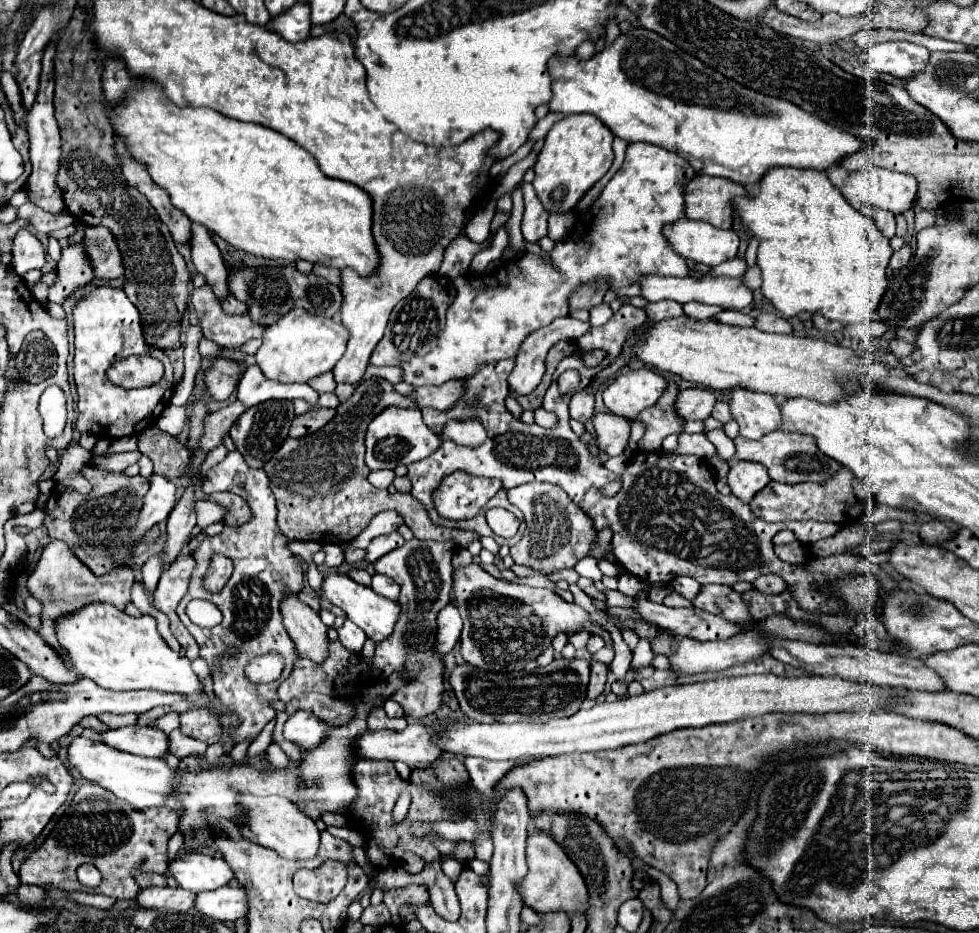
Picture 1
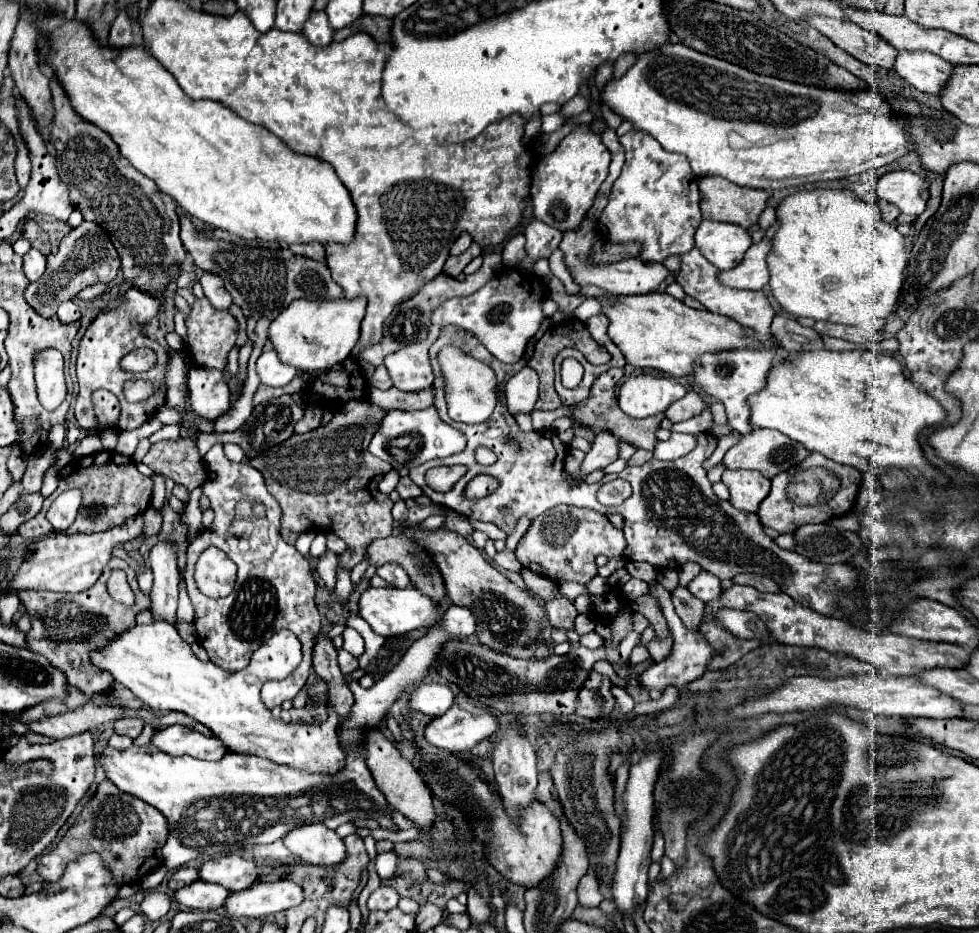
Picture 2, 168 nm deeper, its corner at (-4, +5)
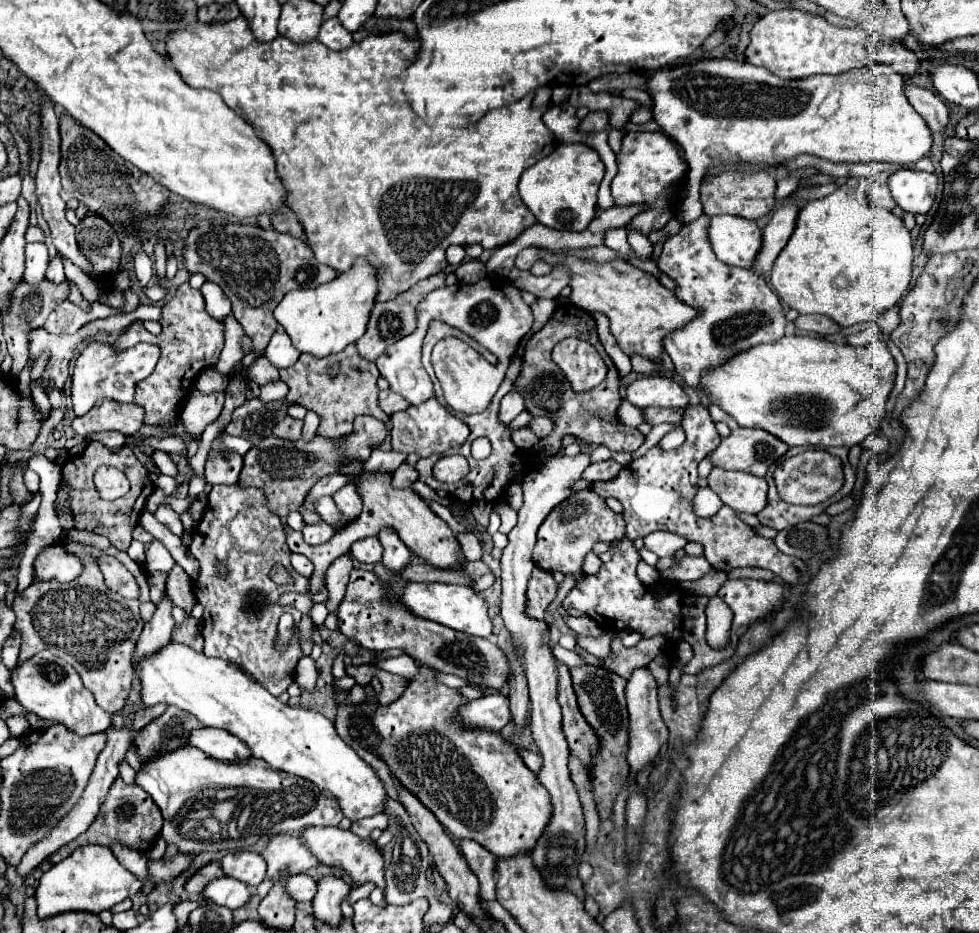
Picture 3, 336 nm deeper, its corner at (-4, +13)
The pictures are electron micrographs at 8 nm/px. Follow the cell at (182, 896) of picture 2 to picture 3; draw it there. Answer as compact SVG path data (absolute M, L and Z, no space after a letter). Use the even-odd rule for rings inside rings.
M219 878L219 880L213 880L205 890L203 890L203 896L211 898L215 904L219 906L227 906L229 910L237 910L241 906L245 906L249 900L251 900L251 890L247 884L235 880L235 878Z

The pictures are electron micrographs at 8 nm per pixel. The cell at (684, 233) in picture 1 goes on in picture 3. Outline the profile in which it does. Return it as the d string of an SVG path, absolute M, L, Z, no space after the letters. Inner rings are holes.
M713 216L709 240L721 262L753 270L761 250L761 228L753 220L739 216Z

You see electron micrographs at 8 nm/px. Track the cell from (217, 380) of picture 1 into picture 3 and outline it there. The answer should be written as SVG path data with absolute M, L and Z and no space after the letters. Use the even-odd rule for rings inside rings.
M193 388L191 396L187 398L183 412L181 412L181 422L191 440L197 440L203 434L203 430L219 418L219 414L223 410L223 400L225 400L223 392L205 396L197 388Z

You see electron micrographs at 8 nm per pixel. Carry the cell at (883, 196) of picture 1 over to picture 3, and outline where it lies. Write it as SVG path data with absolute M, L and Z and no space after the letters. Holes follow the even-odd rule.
M897 170L889 178L895 204L903 212L927 214L937 192L937 176L919 170Z

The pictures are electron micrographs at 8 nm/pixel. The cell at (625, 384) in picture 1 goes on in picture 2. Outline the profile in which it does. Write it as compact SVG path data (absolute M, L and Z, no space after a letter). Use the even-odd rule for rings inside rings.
M639 374L627 378L619 388L619 406L631 418L647 418L665 412L687 390L669 376Z

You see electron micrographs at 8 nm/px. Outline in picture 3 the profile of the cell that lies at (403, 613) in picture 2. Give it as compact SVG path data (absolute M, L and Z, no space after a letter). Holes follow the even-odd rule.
M411 582L401 594L401 602L417 616L439 622L443 626L449 626L453 630L471 634L471 636L481 636L489 638L493 632L493 622L487 614L487 602L467 586L453 586L453 584L419 584Z

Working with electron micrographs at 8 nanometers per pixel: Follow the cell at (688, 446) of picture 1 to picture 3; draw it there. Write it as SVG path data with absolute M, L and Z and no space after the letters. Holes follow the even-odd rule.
M675 428L663 436L663 440L659 442L659 448L673 450L673 448L679 448L683 442L685 442L685 432L681 428Z

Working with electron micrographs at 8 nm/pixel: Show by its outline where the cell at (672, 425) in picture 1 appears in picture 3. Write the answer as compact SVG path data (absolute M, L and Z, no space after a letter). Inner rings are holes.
M565 302L561 306L555 308L553 316L549 318L549 322L531 336L531 340L525 344L525 352L523 352L523 364L521 364L521 372L513 384L515 390L519 390L525 398L525 410L533 416L547 416L553 420L555 428L553 432L541 440L541 450L545 454L557 454L559 450L559 442L565 434L573 434L579 440L585 440L589 444L601 444L607 446L613 452L635 452L641 444L643 444L643 436L637 432L631 432L623 426L619 426L617 422L617 406L621 402L622 397L619 394L619 374L615 364L611 362L611 358L607 356L595 328L595 320L591 318L591 314L587 314L585 310L573 306L571 302ZM563 338L581 338L590 342L600 354L601 358L607 364L607 375L601 386L596 386L595 390L587 390L581 394L575 394L567 382L567 378L563 376L563 372L553 362L551 358L551 350L563 340Z

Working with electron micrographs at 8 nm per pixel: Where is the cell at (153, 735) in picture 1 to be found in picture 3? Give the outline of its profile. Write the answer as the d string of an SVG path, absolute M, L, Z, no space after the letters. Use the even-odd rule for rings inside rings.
M217 728L193 730L189 736L189 744L217 760L237 762L237 760L251 758L251 750L247 750L247 744L243 740L235 738L229 732L217 730Z

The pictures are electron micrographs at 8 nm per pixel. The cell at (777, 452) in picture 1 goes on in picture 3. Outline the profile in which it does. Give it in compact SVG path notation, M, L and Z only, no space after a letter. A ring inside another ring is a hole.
M737 428L713 450L711 464L723 470L743 470L765 476L767 468L785 452L787 446L773 434L759 428Z

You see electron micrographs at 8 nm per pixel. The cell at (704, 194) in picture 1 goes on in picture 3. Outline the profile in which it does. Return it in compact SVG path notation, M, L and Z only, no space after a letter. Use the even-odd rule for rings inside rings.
M761 170L761 172L723 172L719 176L709 176L701 184L701 206L707 216L731 214L741 216L747 220L757 220L767 216L775 208L775 178Z

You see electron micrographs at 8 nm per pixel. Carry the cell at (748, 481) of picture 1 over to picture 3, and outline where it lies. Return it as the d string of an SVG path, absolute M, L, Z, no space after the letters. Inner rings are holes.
M713 468L709 474L709 488L721 498L723 504L735 512L759 514L767 504L767 480L745 474Z

